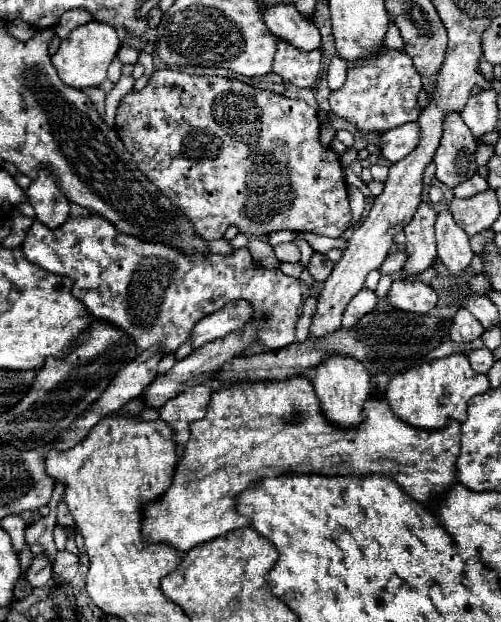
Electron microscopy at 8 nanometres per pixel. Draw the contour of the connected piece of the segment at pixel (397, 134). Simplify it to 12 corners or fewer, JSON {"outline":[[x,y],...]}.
{"outline":[[417,122],[381,134],[379,148],[389,162],[399,162],[417,146]]}

